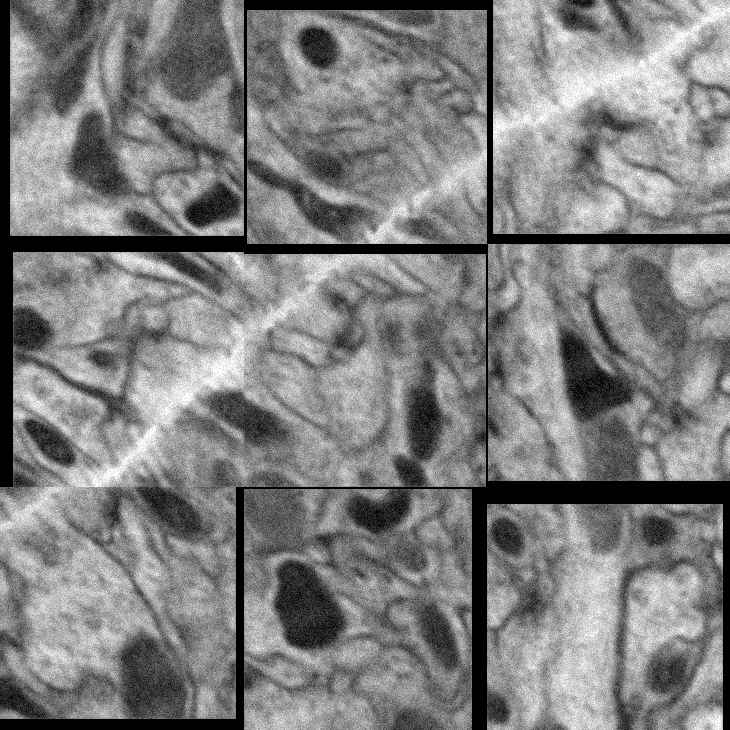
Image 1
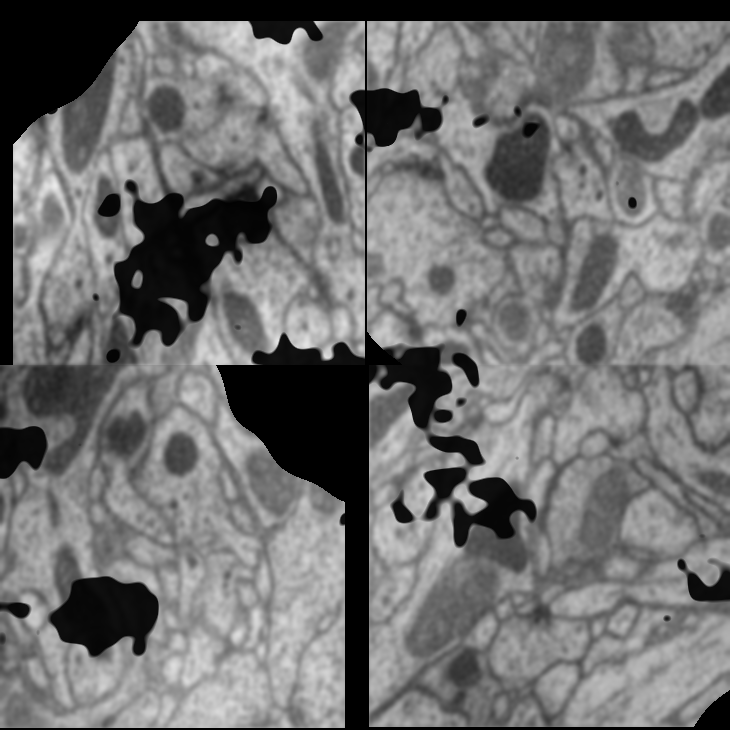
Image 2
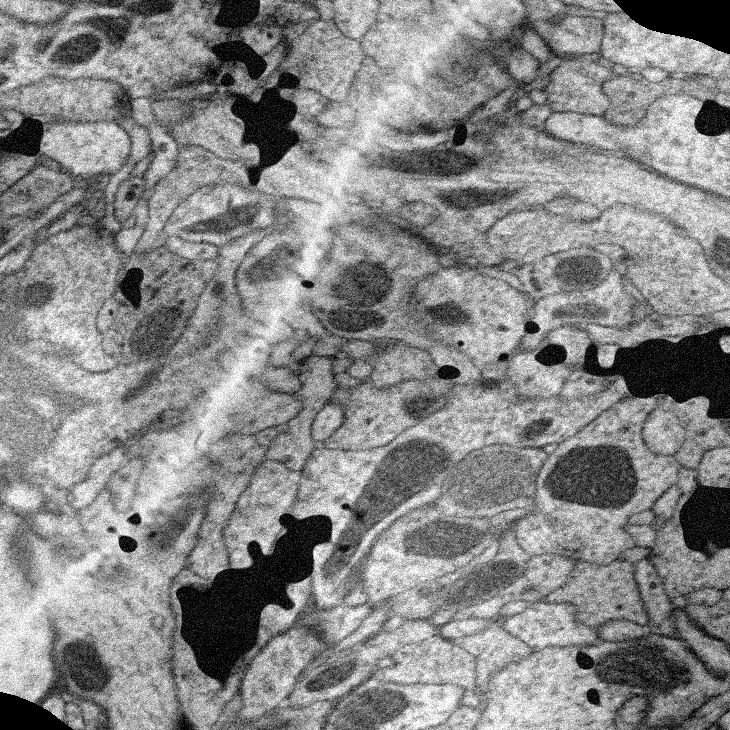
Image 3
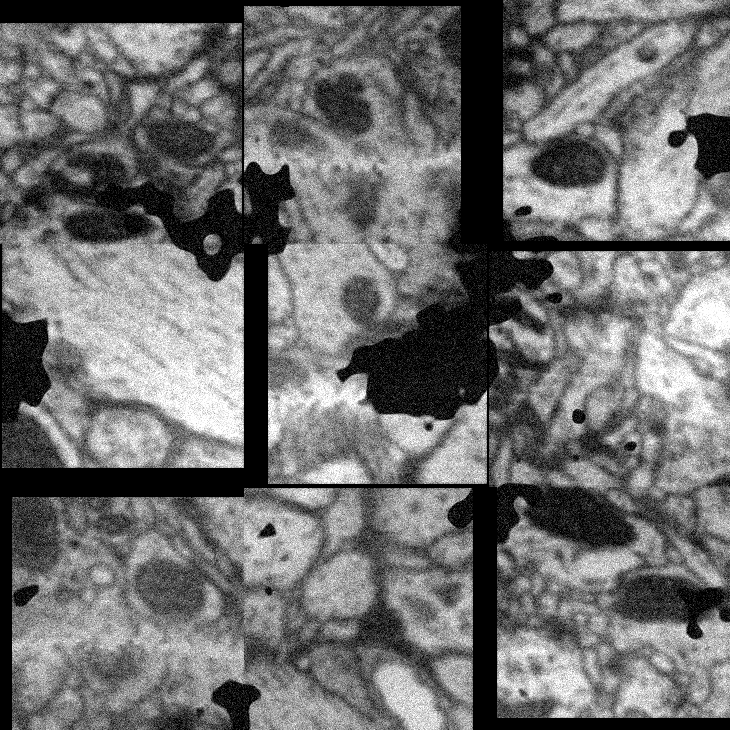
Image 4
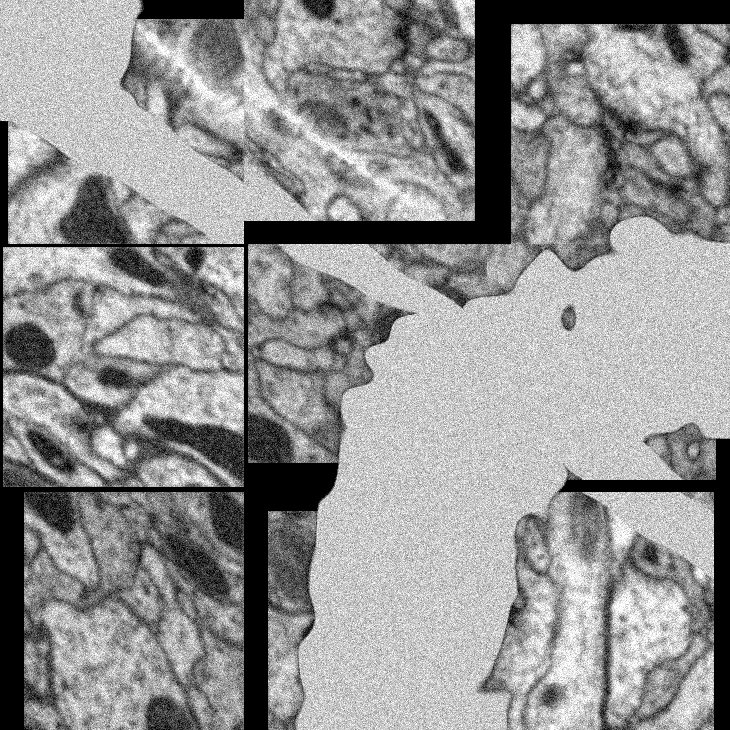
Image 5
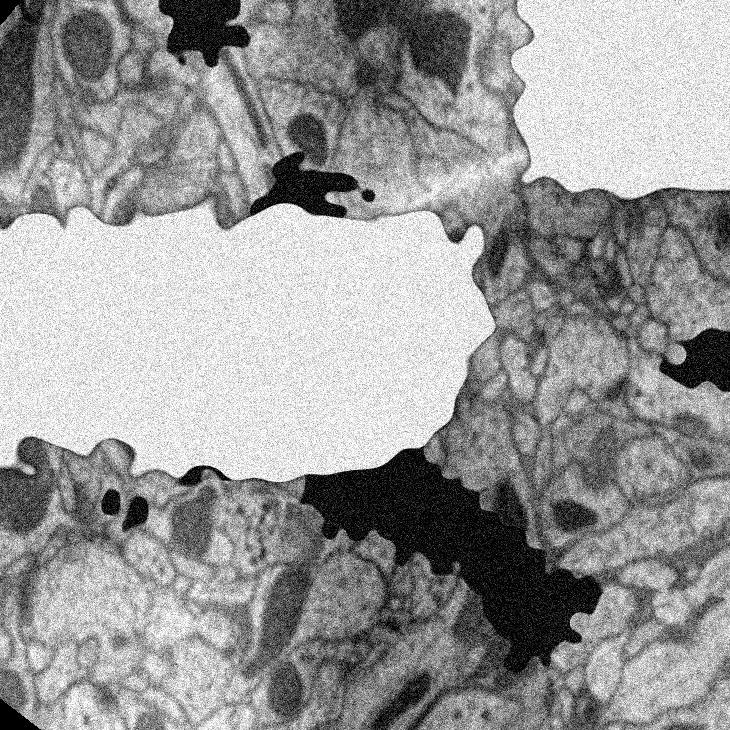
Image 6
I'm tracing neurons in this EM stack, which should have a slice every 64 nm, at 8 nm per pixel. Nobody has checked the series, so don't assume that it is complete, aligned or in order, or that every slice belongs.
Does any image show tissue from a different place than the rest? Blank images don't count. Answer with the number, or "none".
4

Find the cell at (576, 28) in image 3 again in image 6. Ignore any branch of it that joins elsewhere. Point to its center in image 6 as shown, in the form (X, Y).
(601, 669)

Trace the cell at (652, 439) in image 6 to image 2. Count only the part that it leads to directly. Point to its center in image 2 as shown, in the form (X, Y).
(653, 520)

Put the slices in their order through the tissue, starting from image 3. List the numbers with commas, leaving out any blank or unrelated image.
3, 5, 1, 2, 6

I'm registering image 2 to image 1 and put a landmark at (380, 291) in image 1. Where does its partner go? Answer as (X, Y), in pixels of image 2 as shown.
(37, 678)

